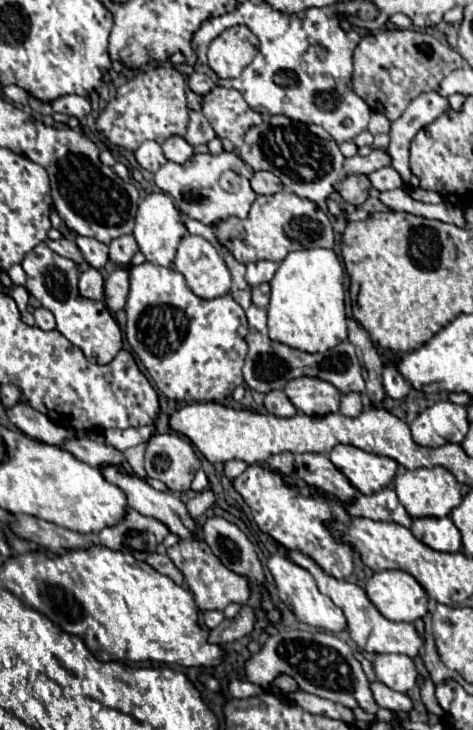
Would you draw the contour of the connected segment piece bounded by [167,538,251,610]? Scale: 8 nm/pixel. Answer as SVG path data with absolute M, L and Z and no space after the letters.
M185 538L179 540L175 546L167 550L167 556L173 560L173 564L185 574L187 586L195 596L195 602L201 610L223 610L227 604L247 604L251 596L249 578L241 576L227 566L221 564L221 560L211 552L211 548L199 540L199 538Z

